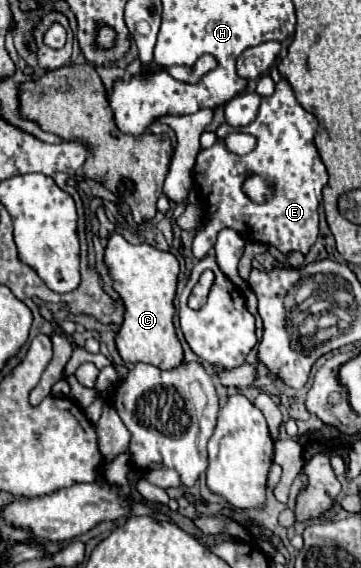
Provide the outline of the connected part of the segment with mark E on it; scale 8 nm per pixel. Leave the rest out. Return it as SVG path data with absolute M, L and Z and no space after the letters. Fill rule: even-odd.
M286 80L276 84L272 96L262 98L258 116L254 122L242 128L232 128L222 124L218 136L228 136L234 132L246 132L256 138L256 148L244 156L238 156L222 142L212 148L200 150L194 164L194 186L200 194L204 218L202 226L194 234L192 252L196 258L204 258L216 242L216 234L222 228L234 228L244 240L262 242L276 246L282 254L298 250L306 254L318 238L318 204L322 200L322 190L328 184L326 168L316 152L314 134L318 122L306 112L294 98L294 92ZM248 170L268 176L276 186L276 198L270 204L254 204L243 192L242 185Z

